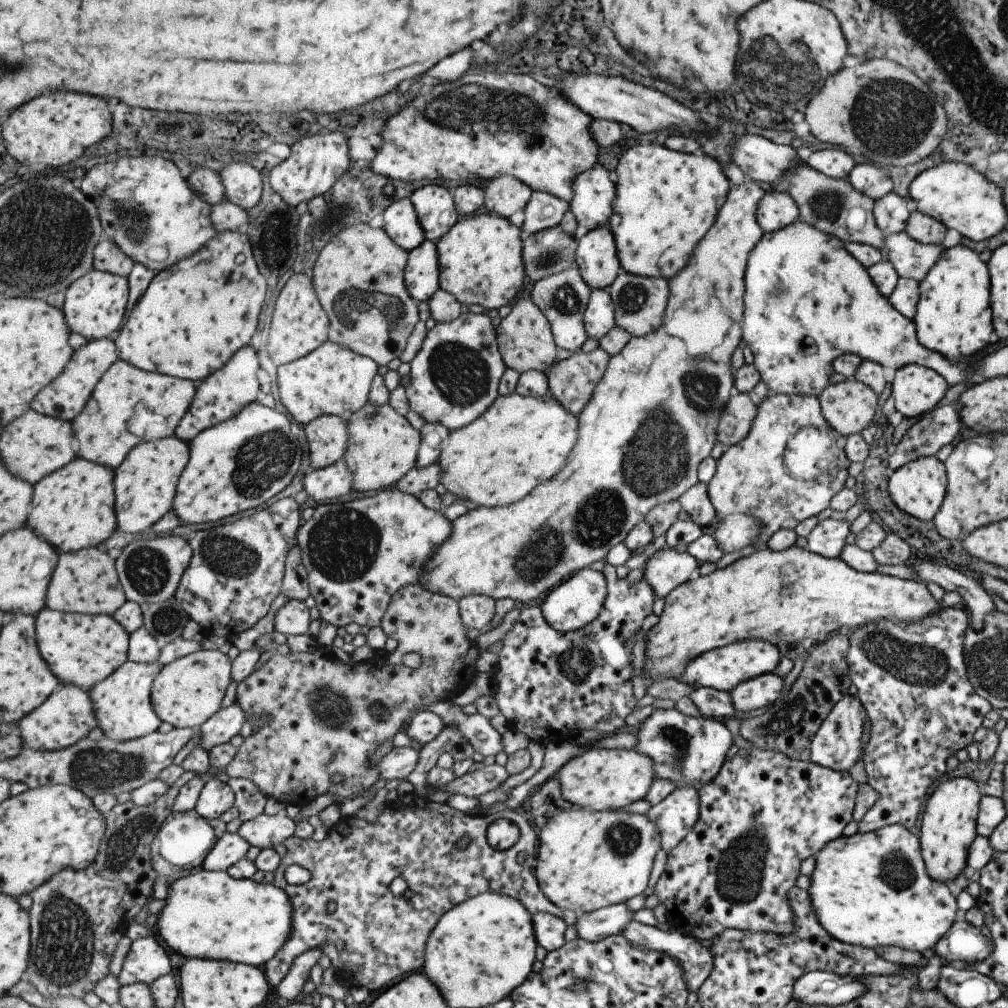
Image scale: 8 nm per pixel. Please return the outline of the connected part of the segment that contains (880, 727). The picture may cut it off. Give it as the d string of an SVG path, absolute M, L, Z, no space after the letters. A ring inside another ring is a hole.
M961 607L942 608L915 620L913 624L903 624L897 620L879 620L875 624L865 624L845 633L849 640L849 650L845 654L849 681L856 688L859 700L871 730L869 740L863 746L863 770L869 785L877 794L873 806L857 822L857 832L875 832L891 824L901 824L911 828L919 816L919 806L925 802L927 790L946 773L945 760L954 756L972 742L973 732L981 726L983 716L992 707L974 692L965 680L965 664L961 658L963 636L968 626L967 612Z

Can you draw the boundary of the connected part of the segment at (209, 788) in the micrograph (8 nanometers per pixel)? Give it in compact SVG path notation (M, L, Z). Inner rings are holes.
M217 777L207 780L204 791L196 807L196 812L208 820L221 818L231 806L236 804L236 793L228 783L221 782Z

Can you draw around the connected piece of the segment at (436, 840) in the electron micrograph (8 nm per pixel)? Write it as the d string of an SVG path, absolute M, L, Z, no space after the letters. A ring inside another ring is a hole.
M415 792L399 796L396 801L385 804L381 818L373 824L369 824L367 820L345 817L328 831L321 842L302 840L299 836L289 838L285 842L287 853L274 872L272 884L283 888L293 900L293 932L277 956L263 966L269 983L273 988L280 986L299 956L313 948L323 948L337 978L340 978L346 987L364 986L369 991L377 992L391 984L395 985L405 974L419 972L424 968L429 938L441 918L459 904L485 892L499 892L515 900L521 900L521 904L525 904L525 908L533 915L537 912L549 912L563 918L563 909L549 901L543 890L540 890L536 876L537 838L539 839L539 836L535 828L529 824L529 820L522 815L520 809L507 809L490 816L473 815L453 810L448 802L437 804L425 796L416 795ZM503 818L519 826L521 838L508 850L497 850L489 844L487 834L491 824ZM465 836L469 836L471 842L466 848L459 848L457 842ZM519 852L525 852L527 855L521 864L517 860ZM293 864L296 864L299 870L308 873L310 878L306 883L299 882L293 886L287 882L285 870ZM397 878L402 878L407 883L407 890L401 896L395 896L391 890L391 884ZM329 903L337 906L332 914L327 912Z

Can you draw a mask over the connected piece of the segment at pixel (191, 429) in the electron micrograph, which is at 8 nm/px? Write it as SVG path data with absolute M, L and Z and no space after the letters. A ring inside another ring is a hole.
M251 344L241 348L241 352L237 352L237 356L233 356L233 360L225 364L224 368L213 372L213 375L198 384L192 408L189 408L184 419L181 420L176 436L190 444L205 430L234 418L241 410L249 407L249 404L258 401L259 392L265 391L265 388L259 384L259 376L257 376L259 369L261 364L255 348Z

